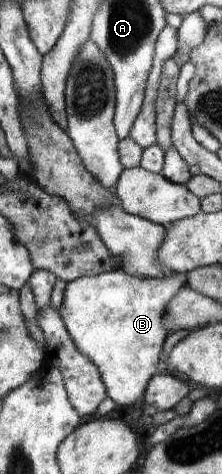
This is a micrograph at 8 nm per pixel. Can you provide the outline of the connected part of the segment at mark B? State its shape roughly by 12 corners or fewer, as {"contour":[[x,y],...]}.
{"contour":[[186,274],[66,284],[58,311],[107,395],[142,405]]}

